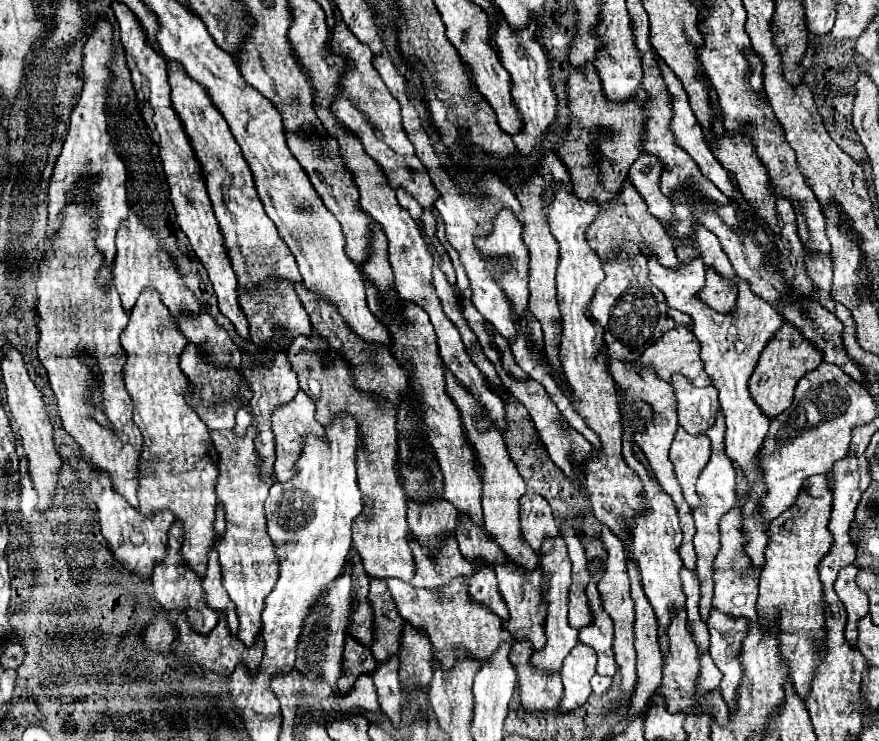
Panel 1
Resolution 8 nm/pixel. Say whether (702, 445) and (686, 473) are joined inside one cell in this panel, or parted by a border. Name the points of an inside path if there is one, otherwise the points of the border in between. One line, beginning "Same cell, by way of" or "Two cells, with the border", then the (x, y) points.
Same cell, by way of (699, 459)

